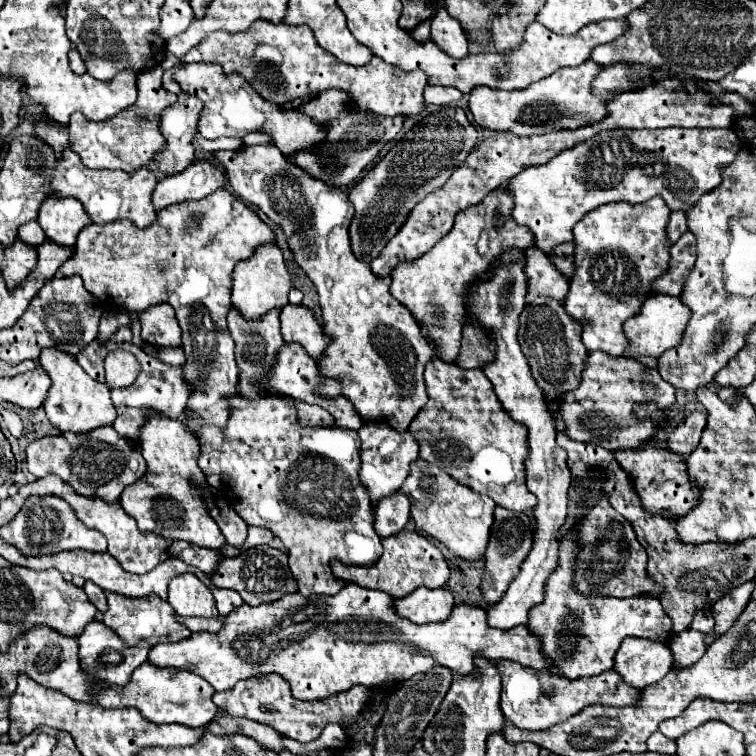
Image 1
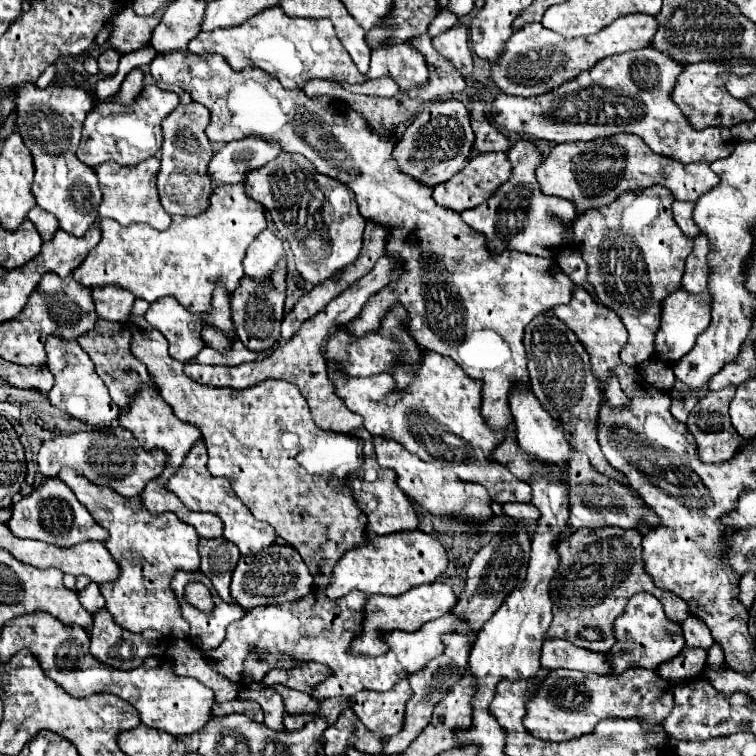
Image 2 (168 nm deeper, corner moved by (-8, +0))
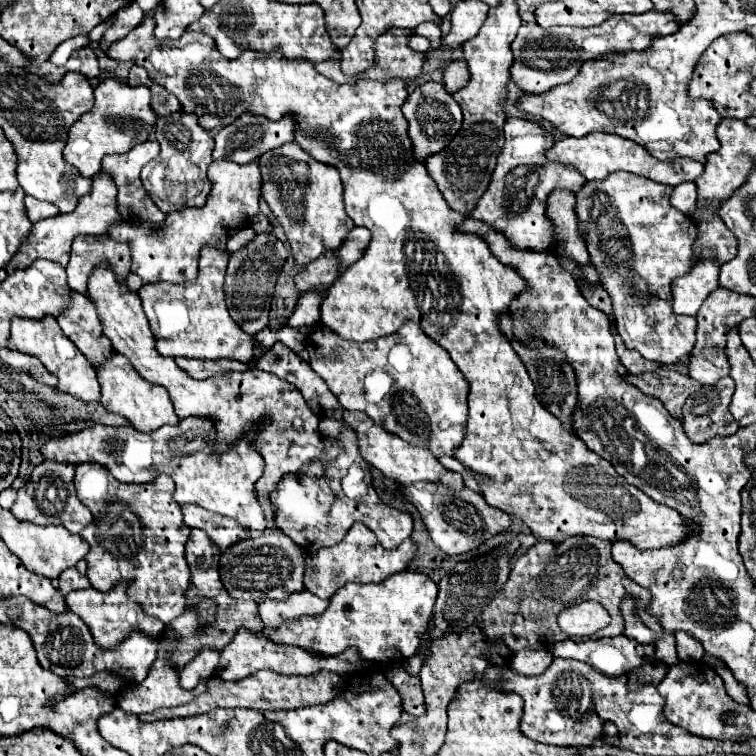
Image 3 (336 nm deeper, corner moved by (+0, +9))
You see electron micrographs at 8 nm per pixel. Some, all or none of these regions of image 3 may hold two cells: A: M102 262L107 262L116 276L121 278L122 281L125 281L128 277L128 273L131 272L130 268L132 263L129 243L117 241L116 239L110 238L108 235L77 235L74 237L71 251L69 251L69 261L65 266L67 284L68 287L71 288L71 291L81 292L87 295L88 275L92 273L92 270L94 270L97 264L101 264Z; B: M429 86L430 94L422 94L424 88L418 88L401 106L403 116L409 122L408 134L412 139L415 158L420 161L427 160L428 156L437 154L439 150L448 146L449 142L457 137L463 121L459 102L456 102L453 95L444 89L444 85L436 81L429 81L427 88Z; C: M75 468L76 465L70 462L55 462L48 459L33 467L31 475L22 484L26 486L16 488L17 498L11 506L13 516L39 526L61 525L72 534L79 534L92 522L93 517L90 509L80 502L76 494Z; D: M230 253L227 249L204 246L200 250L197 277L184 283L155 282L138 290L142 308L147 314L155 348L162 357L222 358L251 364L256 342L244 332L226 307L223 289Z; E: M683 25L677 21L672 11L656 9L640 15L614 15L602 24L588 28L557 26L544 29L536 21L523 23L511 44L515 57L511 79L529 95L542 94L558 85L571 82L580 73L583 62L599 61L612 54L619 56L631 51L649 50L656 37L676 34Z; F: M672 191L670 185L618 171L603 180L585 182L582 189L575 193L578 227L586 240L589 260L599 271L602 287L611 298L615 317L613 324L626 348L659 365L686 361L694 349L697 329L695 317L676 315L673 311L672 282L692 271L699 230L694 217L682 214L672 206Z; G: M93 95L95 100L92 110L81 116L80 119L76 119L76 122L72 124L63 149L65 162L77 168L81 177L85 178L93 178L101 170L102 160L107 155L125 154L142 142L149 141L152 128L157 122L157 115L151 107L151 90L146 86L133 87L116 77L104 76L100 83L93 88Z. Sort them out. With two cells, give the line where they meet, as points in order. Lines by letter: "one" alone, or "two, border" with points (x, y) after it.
A: one
B: one
C: one
D: one
E: one
F: one
G: one

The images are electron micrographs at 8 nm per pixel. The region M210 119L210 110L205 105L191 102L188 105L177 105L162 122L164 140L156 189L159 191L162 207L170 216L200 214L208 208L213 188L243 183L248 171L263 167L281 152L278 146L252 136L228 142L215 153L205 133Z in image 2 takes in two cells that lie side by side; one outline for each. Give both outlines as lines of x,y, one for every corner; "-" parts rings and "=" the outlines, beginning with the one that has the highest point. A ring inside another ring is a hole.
191,102
188,105
177,105
162,122
164,140
156,189
162,207
170,216
194,216
208,208
213,186
207,167
212,160
213,147
205,132
210,119
210,110
205,105
=
256,136
231,141
223,146
216,153
213,152
212,160
210,160
210,164
207,167
207,173
210,176
213,188
220,185
243,183
248,171
263,167
263,165
272,161
272,159
276,159
276,156
281,152
278,146
265,143
265,141
261,141

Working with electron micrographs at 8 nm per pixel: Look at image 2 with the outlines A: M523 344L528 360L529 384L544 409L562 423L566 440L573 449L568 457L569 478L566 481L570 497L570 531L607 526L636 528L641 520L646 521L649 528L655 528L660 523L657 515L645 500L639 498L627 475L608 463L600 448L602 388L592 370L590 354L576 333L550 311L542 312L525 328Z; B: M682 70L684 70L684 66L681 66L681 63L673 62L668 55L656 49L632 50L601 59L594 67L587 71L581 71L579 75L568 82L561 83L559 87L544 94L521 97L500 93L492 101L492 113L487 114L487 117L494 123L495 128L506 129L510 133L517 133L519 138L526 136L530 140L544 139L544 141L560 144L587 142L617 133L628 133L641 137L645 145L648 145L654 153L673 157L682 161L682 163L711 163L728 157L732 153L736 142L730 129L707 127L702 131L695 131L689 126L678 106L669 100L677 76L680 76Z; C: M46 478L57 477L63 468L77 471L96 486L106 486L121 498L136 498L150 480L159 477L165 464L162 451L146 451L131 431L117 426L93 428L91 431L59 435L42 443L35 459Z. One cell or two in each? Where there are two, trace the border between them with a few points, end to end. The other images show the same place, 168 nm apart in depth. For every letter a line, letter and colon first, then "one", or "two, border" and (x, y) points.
A: two, border (573, 450), (581, 451), (589, 462), (605, 477), (617, 482), (628, 493), (638, 498)
B: one
C: one

